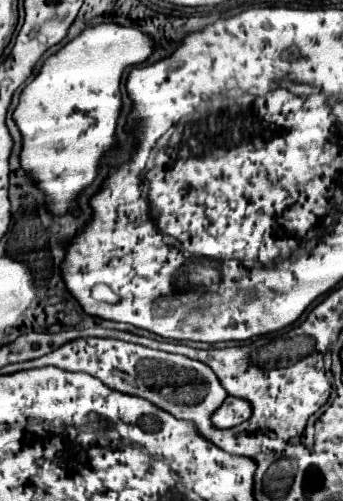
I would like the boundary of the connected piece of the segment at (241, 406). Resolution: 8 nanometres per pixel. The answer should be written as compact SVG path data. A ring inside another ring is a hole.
M228 396L228 398L222 402L222 406L212 414L212 422L214 422L214 426L218 426L220 430L238 426L238 424L246 422L246 418L250 418L250 404L248 404L246 400L232 398L232 396Z

